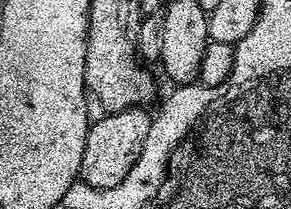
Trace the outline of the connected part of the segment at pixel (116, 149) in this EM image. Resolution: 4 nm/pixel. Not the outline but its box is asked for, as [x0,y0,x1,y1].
[80,107,152,188]

